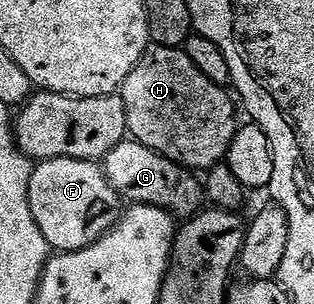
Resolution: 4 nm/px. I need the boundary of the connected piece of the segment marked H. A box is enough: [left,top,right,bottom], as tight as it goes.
[120,46,240,168]

